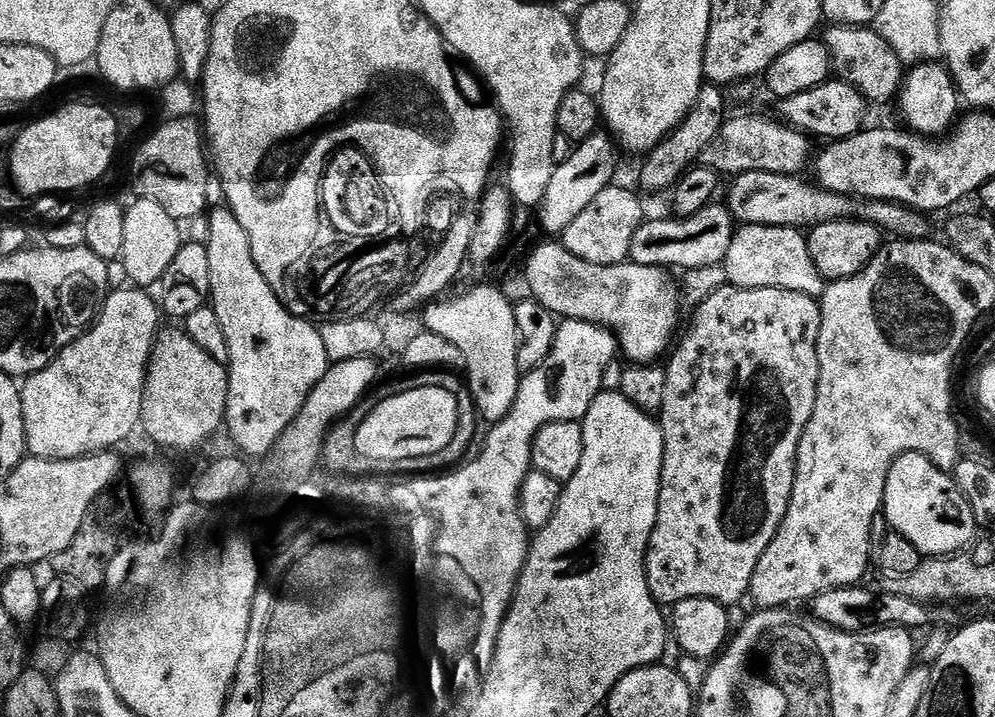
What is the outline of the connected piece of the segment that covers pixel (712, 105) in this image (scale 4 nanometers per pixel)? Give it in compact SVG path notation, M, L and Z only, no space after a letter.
M705 83L701 88L696 105L692 107L692 111L679 126L664 139L664 143L653 148L651 152L643 157L644 165L640 168L640 188L641 193L644 192L664 192L675 189L680 179L694 167L694 165L703 157L704 152L714 142L714 138L720 135L720 128L726 119L726 107L724 105L724 93L717 85Z

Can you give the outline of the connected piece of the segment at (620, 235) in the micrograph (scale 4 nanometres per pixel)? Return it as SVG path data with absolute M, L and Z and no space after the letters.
M610 186L574 218L566 231L562 234L562 247L570 254L582 258L586 262L594 262L598 266L623 264L631 254L630 246L634 239L634 232L646 220L644 208L640 205L641 197L628 188Z

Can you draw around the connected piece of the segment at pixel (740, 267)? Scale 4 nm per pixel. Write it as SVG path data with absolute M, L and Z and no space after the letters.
M746 224L737 227L733 234L733 241L730 242L729 253L723 260L722 270L728 275L727 283L738 288L785 288L819 298L824 295L826 287L824 277L818 274L818 266L814 266L814 258L810 258L808 237L799 228L762 226L761 224Z

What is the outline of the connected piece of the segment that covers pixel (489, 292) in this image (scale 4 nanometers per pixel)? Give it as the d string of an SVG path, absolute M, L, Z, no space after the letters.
M496 286L476 288L450 304L444 303L429 304L423 309L423 327L434 334L442 334L446 342L454 342L454 346L464 352L464 368L476 408L488 422L499 422L511 411L522 381L516 309Z

